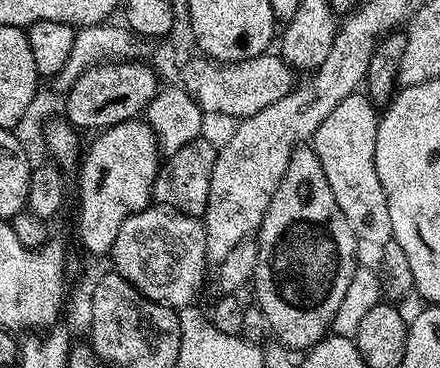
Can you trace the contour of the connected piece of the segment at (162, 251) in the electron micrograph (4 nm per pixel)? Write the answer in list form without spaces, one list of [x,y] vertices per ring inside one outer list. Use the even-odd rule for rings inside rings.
[[[150,206],[123,221],[113,242],[112,259],[112,270],[143,293],[143,297],[164,307],[188,308],[201,287],[201,277],[207,268],[204,222],[172,209]]]

